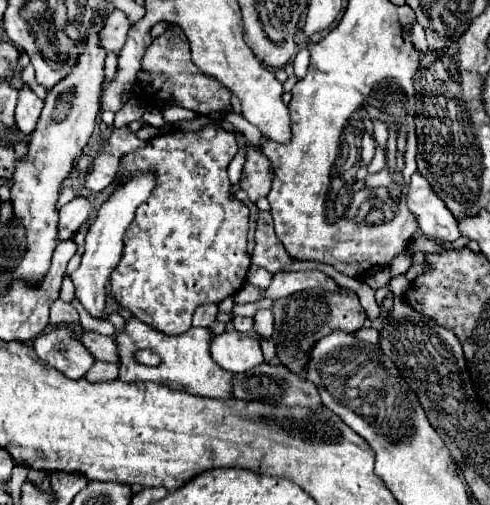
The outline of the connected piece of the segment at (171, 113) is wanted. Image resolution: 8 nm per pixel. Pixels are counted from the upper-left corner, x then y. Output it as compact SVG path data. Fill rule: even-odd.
M169 104L167 108L163 108L161 114L163 114L163 118L167 120L167 124L171 124L171 126L177 124L177 122L181 122L181 120L195 120L195 118L197 118L195 112L185 110L185 108L181 108L181 106L175 106L175 104Z

